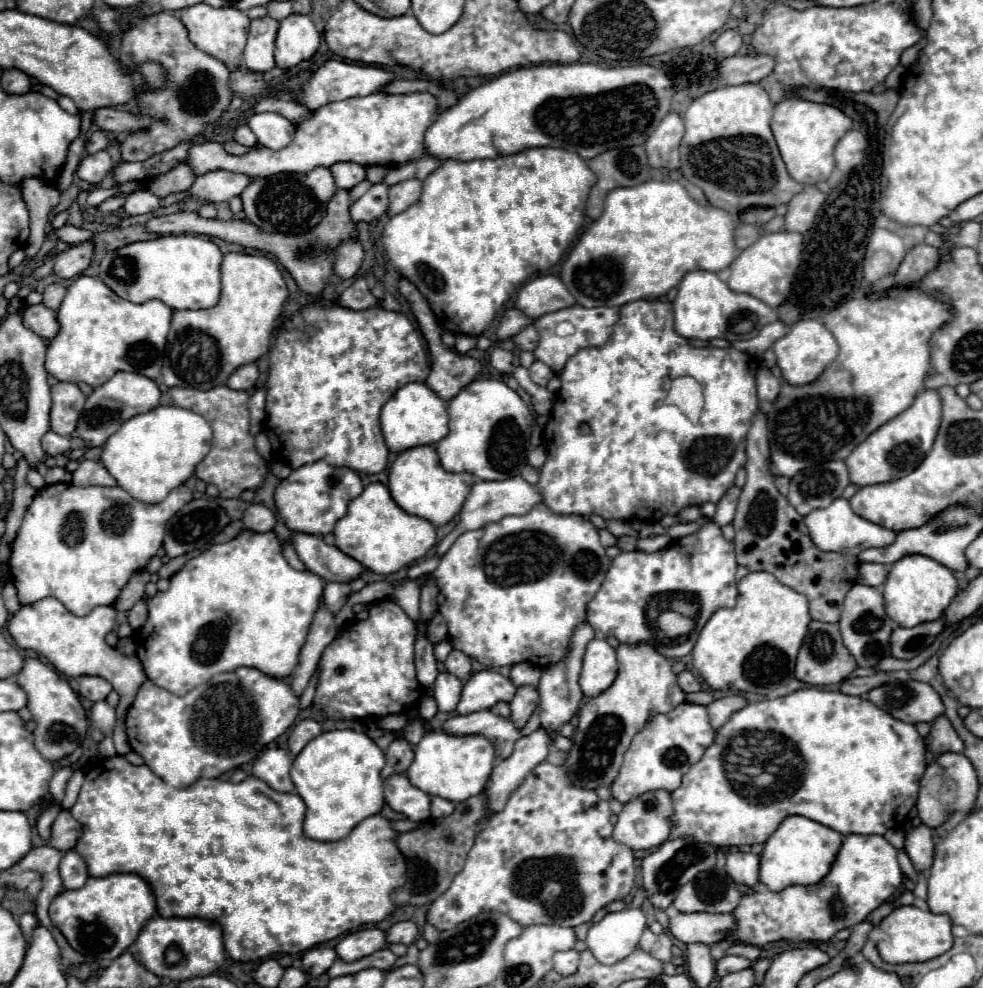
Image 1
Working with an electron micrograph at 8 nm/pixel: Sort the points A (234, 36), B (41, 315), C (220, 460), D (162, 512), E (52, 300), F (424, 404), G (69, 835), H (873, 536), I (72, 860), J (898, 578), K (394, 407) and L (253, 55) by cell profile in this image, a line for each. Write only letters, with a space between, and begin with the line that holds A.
A
B
C
D
E
F K
G
H
I
J
L

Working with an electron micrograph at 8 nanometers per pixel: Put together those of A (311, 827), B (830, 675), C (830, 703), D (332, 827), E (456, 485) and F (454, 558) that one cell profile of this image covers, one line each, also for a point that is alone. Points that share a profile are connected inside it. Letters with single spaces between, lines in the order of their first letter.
A D
B
C
E
F

